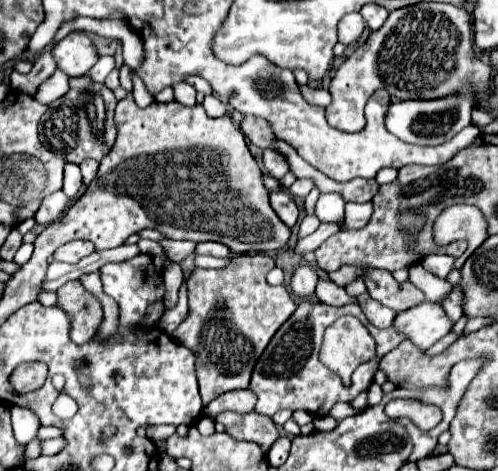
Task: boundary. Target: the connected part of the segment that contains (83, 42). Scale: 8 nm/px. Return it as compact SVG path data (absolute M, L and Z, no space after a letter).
M72 31L60 43L56 43L52 53L58 67L68 77L84 77L98 61L98 53L90 37L86 33L76 33L76 31Z

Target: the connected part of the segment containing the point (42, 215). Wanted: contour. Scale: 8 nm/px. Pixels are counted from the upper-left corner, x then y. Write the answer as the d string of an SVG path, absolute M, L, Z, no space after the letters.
M62 191L52 193L50 197L46 197L42 201L40 209L36 211L36 215L34 215L36 225L50 225L52 221L58 221L64 215L64 211L68 209L68 205L70 203L68 203L68 199L66 199L66 195Z

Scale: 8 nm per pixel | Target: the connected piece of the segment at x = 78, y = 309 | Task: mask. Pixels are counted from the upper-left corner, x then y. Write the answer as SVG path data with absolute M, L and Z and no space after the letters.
M70 281L58 289L58 307L72 319L71 341L82 345L94 337L102 323L102 309L96 295L86 291L80 281Z

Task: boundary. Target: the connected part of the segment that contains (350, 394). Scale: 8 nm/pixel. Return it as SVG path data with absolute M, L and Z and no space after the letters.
M302 301L296 307L296 313L292 313L292 317L276 331L276 335L272 337L272 341L268 343L266 351L262 353L260 361L254 367L250 389L258 395L256 413L274 415L280 409L290 409L290 411L302 409L302 411L306 411L310 415L316 415L316 413L318 415L328 415L328 411L336 403L340 403L340 401L348 401L350 403L360 391L368 389L368 385L374 379L374 373L378 371L376 369L378 367L376 361L362 363L352 373L350 385L344 385L340 381L340 377L334 375L318 359L318 351L320 351L326 327L332 325L342 315L354 315L370 329L372 337L376 339L376 353L378 355L384 355L384 353L392 351L396 345L400 345L404 341L404 333L396 333L394 325L390 325L388 329L376 329L376 327L368 325L368 319L364 317L364 313L360 311L360 307L356 303L348 303L344 307L332 307L332 305L324 305L324 303Z

